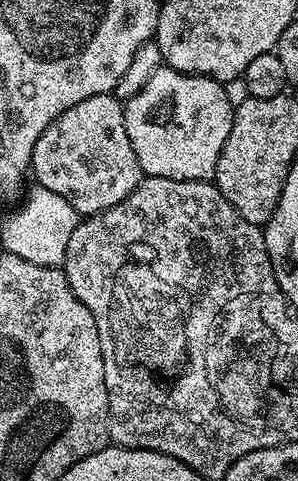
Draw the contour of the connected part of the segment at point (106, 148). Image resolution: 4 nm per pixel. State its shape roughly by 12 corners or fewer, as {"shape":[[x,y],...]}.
{"shape":[[124,104],[70,106],[38,138],[35,183],[81,217],[142,179]]}

